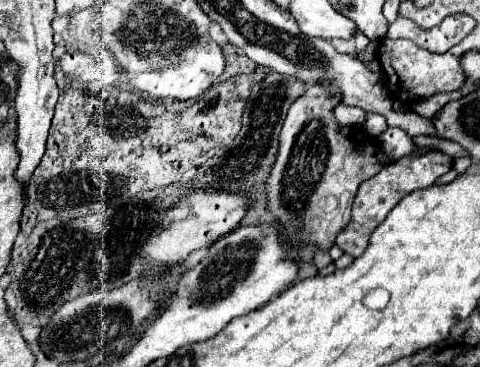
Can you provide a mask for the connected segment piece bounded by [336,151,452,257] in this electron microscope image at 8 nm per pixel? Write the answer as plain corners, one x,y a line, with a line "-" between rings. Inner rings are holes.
428,151
428,153
418,155
418,157
402,157
400,161
386,165
380,173
376,173
374,177
370,177
368,181
364,181
360,185
358,195
356,195
354,205
352,205
352,219
350,219
348,227
344,227
338,233
336,245
352,257
362,255
366,251
368,237
372,235
372,231
386,219
390,209
396,207
402,197
406,197
408,193
412,193
416,189
432,187
436,183
436,179
442,177
444,173
448,173
450,169
452,169
452,157
448,157
442,151

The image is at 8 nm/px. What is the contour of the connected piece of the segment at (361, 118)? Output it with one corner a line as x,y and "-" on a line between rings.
340,103
334,108
334,116
341,126
360,127
366,120
366,113
359,107

